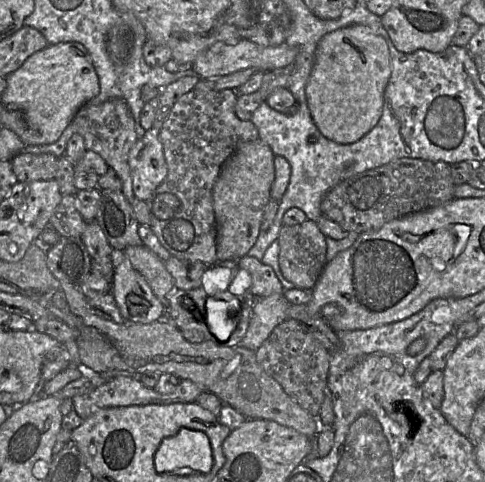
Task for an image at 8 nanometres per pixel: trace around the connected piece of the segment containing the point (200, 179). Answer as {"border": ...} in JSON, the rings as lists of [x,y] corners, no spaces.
{"border":[[[193,89],[181,96],[160,129],[160,141],[167,163],[167,176],[146,201],[150,213],[150,228],[161,245],[177,258],[199,261],[208,265],[217,259],[217,226],[213,207],[213,187],[226,159],[244,142],[258,139],[258,130],[251,120],[241,120],[235,114],[237,91],[201,91]]]}

